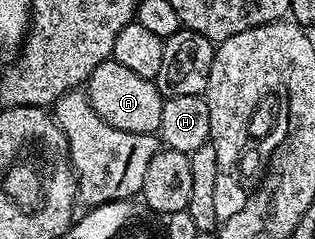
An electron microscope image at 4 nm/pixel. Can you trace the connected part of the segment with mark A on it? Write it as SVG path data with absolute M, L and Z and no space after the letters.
M108 59L92 70L88 76L86 94L94 113L98 113L102 121L114 125L114 129L147 135L159 132L165 96L161 95L153 80L138 77L138 73L126 69L126 65L118 65L116 59Z

